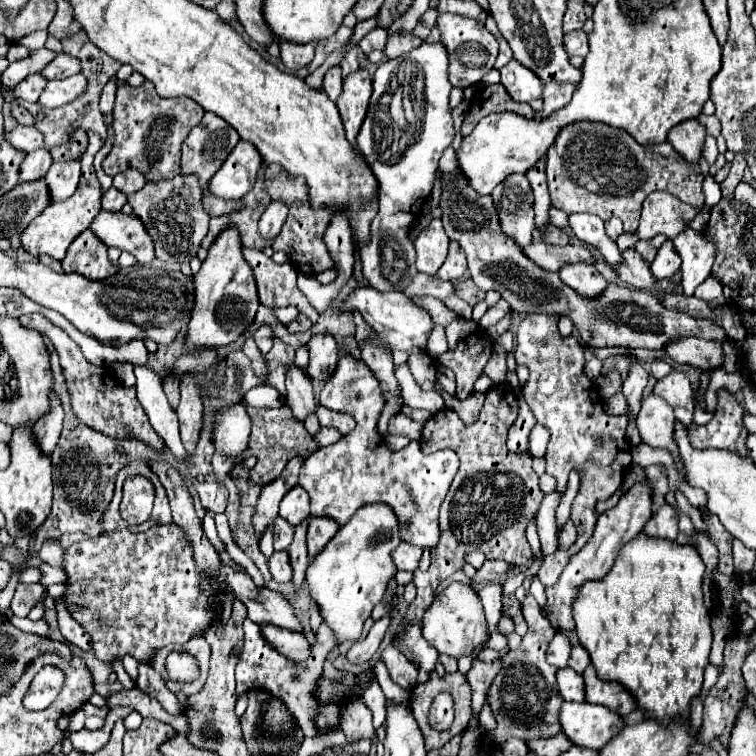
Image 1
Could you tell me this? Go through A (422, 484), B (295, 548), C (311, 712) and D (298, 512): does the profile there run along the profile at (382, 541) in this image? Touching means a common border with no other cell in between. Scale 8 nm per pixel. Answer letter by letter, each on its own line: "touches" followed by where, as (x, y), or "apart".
A: touches (387, 505)
B: touches (306, 569)
C: touches (332, 630)
D: apart

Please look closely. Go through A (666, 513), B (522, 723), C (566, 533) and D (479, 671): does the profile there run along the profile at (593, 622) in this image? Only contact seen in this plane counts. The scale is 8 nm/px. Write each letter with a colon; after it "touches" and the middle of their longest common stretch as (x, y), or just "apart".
A: touches (657, 536)
B: apart
C: apart
D: apart

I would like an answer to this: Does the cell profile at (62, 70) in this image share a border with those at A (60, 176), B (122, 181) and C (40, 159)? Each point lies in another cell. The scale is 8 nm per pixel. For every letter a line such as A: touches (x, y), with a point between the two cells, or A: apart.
A: apart
B: apart
C: apart

